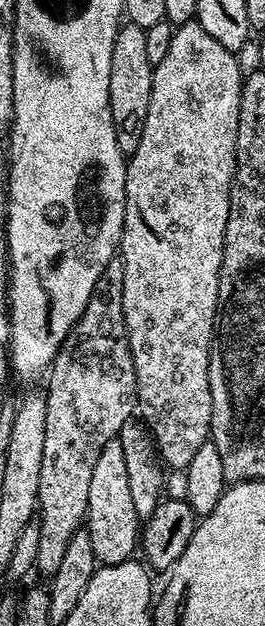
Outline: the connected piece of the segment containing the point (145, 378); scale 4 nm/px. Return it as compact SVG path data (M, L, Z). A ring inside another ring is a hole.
M195 22L181 24L173 31L170 38L170 51L166 58L152 69L152 93L150 110L146 114L146 126L142 126L142 142L138 150L127 161L126 174L126 210L124 211L124 229L120 235L118 258L124 264L122 278L122 314L128 327L128 341L134 358L136 375L136 402L139 415L148 425L156 441L160 459L169 469L183 470L190 466L194 454L204 444L209 443L212 435L212 403L210 402L210 378L208 377L208 357L212 354L212 334L216 327L216 310L220 307L218 290L220 289L220 267L224 257L224 235L226 218L230 214L230 194L232 179L236 173L236 135L238 134L238 110L240 109L240 90L242 73L236 53L226 50L222 42L210 38L206 30Z

